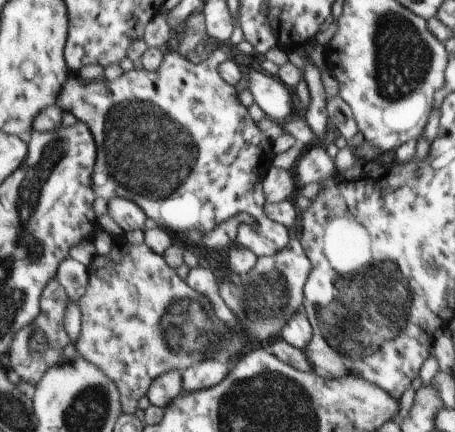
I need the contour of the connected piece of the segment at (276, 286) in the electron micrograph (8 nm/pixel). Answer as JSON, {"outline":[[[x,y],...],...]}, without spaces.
{"outline":[[[124,236],[122,237],[114,237],[114,239],[112,240],[112,249],[110,250],[110,252],[108,252],[107,256],[98,256],[96,255],[95,258],[92,260],[92,262],[90,262],[90,264],[88,264],[87,267],[88,273],[89,273],[89,282],[88,282],[88,286],[86,288],[85,294],[84,296],[82,296],[82,298],[80,298],[79,300],[79,308],[80,308],[80,314],[81,314],[81,332],[80,332],[80,336],[78,336],[78,340],[76,341],[76,350],[78,352],[78,354],[80,354],[80,356],[82,356],[82,358],[84,360],[86,360],[86,362],[90,362],[90,364],[94,364],[94,366],[96,366],[96,368],[98,368],[98,370],[100,372],[104,372],[104,374],[106,374],[106,378],[109,378],[110,380],[114,380],[114,386],[118,386],[118,392],[120,392],[120,404],[121,404],[121,408],[123,410],[123,413],[125,414],[136,414],[136,410],[138,410],[138,400],[140,400],[140,398],[142,398],[143,396],[146,395],[146,392],[148,392],[148,388],[150,388],[150,384],[152,384],[152,382],[157,379],[158,376],[161,376],[164,372],[169,372],[170,370],[176,370],[176,372],[180,372],[180,375],[182,375],[182,372],[186,371],[186,368],[190,368],[190,366],[193,366],[196,362],[199,362],[200,360],[205,360],[206,358],[219,358],[221,357],[222,359],[227,359],[228,361],[230,361],[230,358],[232,358],[232,356],[240,356],[240,354],[242,354],[242,352],[244,352],[244,350],[246,350],[246,348],[250,348],[250,346],[254,346],[254,344],[258,344],[258,342],[260,342],[260,344],[264,344],[264,346],[260,346],[260,347],[266,347],[270,342],[275,341],[276,339],[279,339],[279,330],[282,329],[282,326],[284,326],[284,324],[286,324],[286,320],[288,320],[288,318],[290,318],[290,316],[292,316],[292,314],[294,314],[294,312],[299,312],[301,310],[303,310],[303,287],[304,284],[306,284],[306,278],[308,278],[308,276],[310,275],[310,272],[312,271],[312,266],[310,263],[310,260],[306,257],[305,254],[305,249],[301,246],[300,242],[298,240],[290,240],[290,242],[288,242],[288,244],[286,244],[286,246],[284,246],[284,248],[282,248],[282,250],[280,250],[278,253],[275,253],[273,256],[262,256],[258,261],[257,264],[254,264],[254,268],[252,268],[252,270],[250,270],[250,273],[248,276],[245,276],[243,278],[243,284],[244,284],[244,288],[241,288],[242,290],[242,295],[240,297],[241,299],[241,306],[243,307],[243,315],[240,316],[240,322],[239,322],[239,327],[238,330],[231,330],[225,323],[224,321],[220,321],[215,315],[214,315],[214,311],[213,308],[210,304],[210,302],[208,301],[208,299],[206,297],[204,297],[202,294],[198,294],[198,292],[194,292],[194,290],[192,290],[192,288],[190,288],[190,286],[188,286],[188,284],[186,284],[186,282],[184,280],[180,279],[180,276],[178,276],[177,274],[177,270],[172,270],[172,268],[170,268],[170,266],[168,266],[168,264],[166,264],[166,262],[164,262],[164,258],[162,258],[162,255],[156,255],[154,252],[152,252],[152,250],[145,244],[145,242],[142,242],[142,244],[130,244],[130,242],[128,242]]]}

